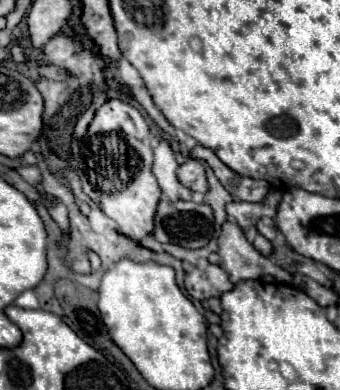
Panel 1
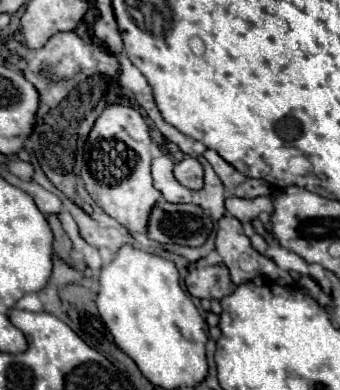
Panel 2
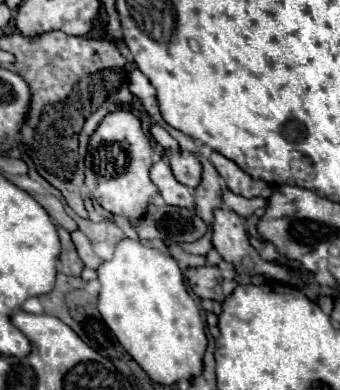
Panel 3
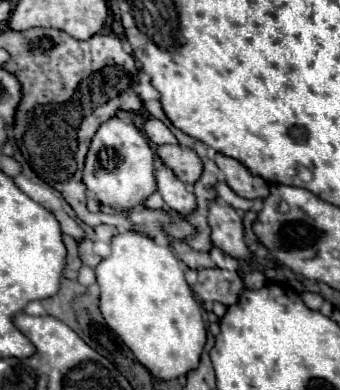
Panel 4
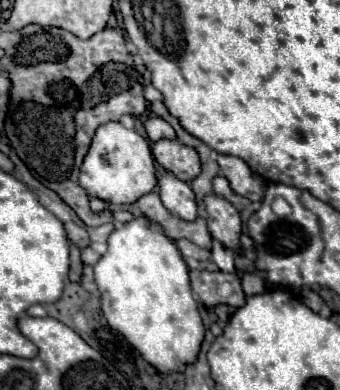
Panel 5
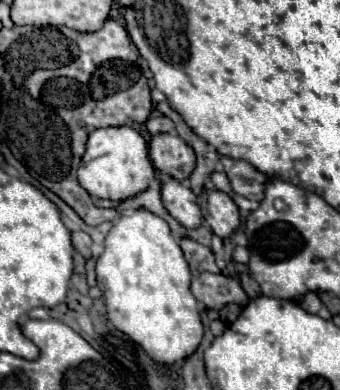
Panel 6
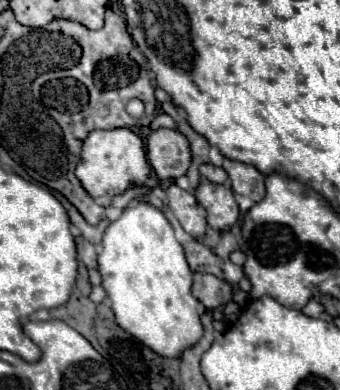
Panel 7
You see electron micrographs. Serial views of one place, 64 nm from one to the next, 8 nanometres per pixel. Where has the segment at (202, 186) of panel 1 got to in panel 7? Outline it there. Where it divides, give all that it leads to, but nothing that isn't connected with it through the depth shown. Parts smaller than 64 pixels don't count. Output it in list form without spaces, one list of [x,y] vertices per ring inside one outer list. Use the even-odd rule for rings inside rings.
[[[152,130],[146,136],[146,158],[158,180],[184,176],[190,166],[188,140],[178,130]]]

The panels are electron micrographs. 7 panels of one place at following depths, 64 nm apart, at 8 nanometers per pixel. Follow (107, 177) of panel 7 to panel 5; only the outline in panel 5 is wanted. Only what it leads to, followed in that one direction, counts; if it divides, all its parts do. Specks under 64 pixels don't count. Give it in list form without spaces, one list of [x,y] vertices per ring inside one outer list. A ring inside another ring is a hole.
[[[120,122],[102,124],[80,166],[80,186],[90,196],[102,198],[110,204],[130,204],[152,192],[156,186],[156,168],[148,142],[136,130],[124,128]]]

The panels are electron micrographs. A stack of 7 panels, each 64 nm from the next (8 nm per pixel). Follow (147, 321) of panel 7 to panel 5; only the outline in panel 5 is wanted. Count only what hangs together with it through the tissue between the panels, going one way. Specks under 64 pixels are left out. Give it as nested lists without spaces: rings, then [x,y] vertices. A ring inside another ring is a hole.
[[[138,216],[130,222],[118,224],[110,238],[108,250],[94,266],[96,286],[102,294],[102,312],[110,324],[110,328],[124,334],[130,346],[134,346],[140,356],[150,362],[160,372],[174,372],[182,364],[192,364],[204,340],[204,324],[198,312],[198,304],[192,296],[188,266],[182,260],[182,254],[172,238],[164,234],[160,224],[154,224],[146,216]]]

